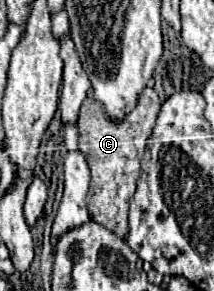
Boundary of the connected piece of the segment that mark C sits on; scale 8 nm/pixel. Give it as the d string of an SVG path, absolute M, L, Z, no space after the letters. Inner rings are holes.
M146 87L138 97L134 111L130 111L122 121L114 123L92 95L88 95L80 107L78 117L78 147L88 161L92 181L88 191L88 211L92 221L116 233L120 239L128 235L128 201L136 191L136 183L140 179L140 161L142 151L146 149L146 139L152 135L152 127L160 113L160 97L152 87Z

